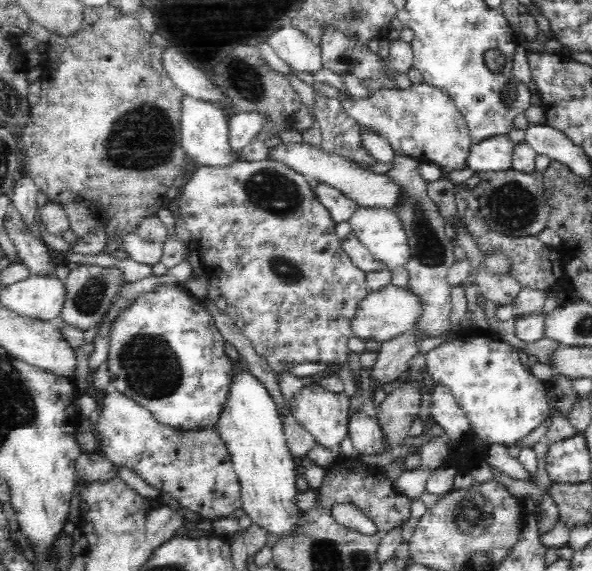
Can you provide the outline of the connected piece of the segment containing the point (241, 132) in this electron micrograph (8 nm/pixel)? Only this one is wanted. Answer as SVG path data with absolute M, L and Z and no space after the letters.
M251 112L237 113L228 119L228 143L232 154L241 150L262 130L264 119Z

